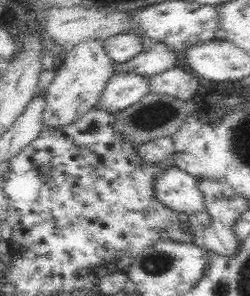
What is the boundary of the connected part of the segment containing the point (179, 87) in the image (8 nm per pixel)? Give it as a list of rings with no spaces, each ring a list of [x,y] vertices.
[[[180,65],[167,68],[159,74],[145,77],[145,79],[147,79],[151,93],[165,94],[165,96],[173,96],[179,100],[190,101],[199,88],[196,77],[195,74],[188,72]]]

